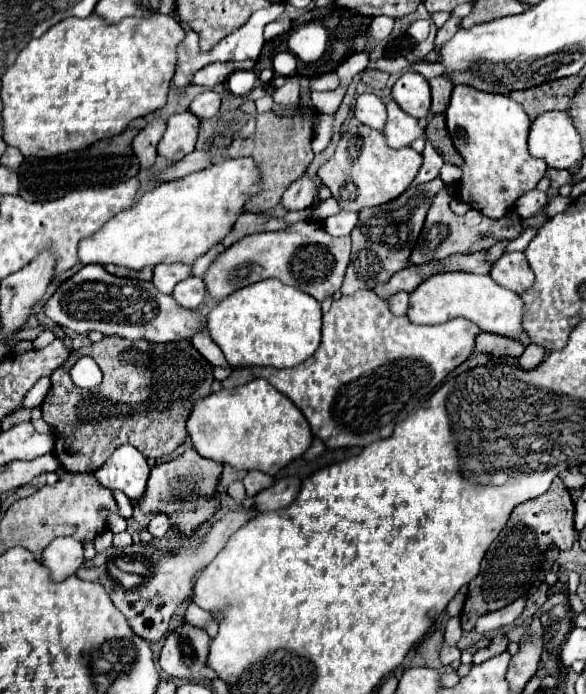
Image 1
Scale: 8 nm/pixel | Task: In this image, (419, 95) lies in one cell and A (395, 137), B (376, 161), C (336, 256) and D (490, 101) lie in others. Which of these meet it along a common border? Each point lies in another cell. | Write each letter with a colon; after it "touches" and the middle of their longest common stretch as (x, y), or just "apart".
A: touches (402, 108)
B: apart
C: apart
D: apart

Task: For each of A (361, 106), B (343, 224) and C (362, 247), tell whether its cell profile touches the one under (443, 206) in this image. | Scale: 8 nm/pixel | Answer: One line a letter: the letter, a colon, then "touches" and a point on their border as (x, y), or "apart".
A: apart
B: apart
C: touches (425, 219)

